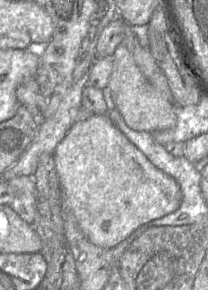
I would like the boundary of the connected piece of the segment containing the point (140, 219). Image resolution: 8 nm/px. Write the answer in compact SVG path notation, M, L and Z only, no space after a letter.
M108 114L75 122L54 152L63 212L70 211L94 245L112 249L140 226L175 212L182 201L178 183L156 168L119 130Z

